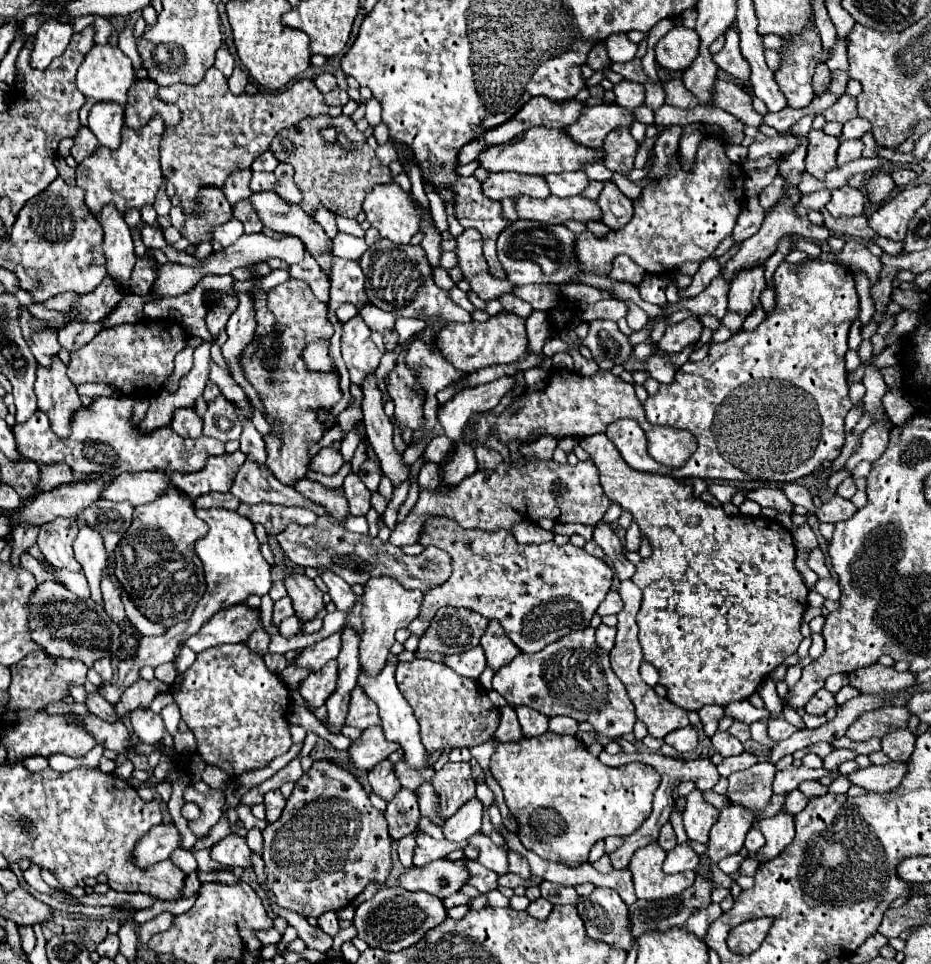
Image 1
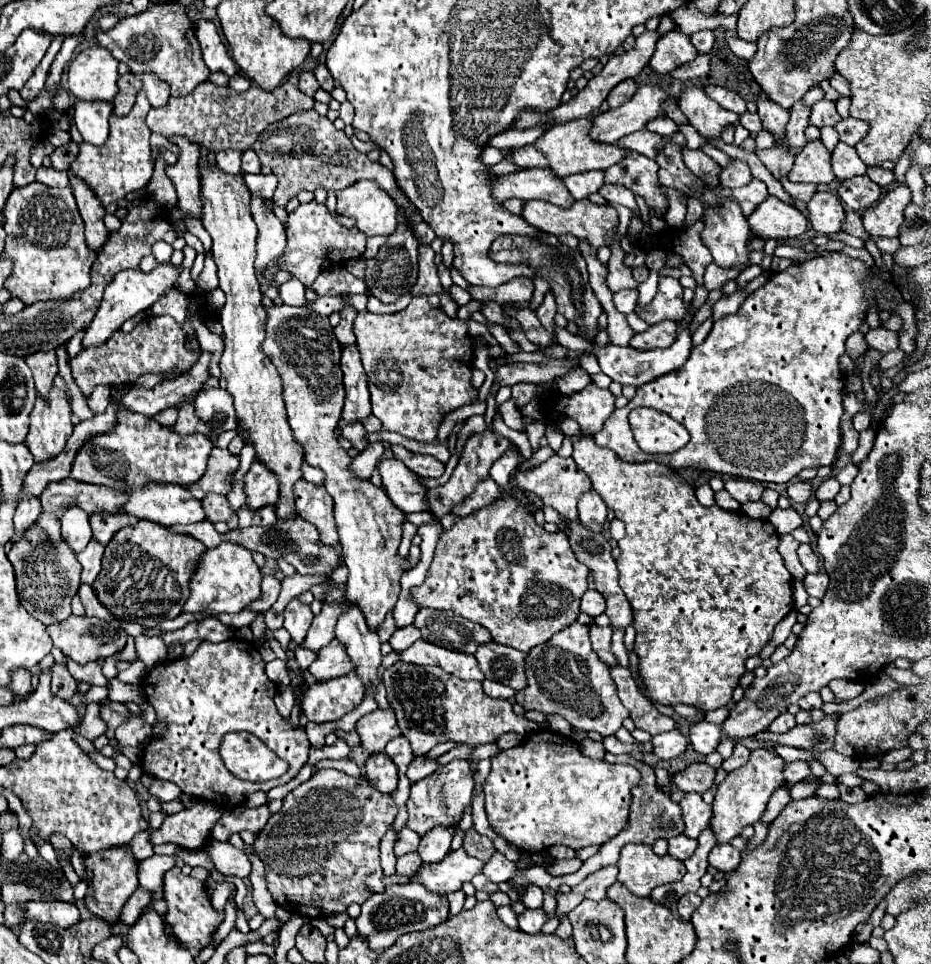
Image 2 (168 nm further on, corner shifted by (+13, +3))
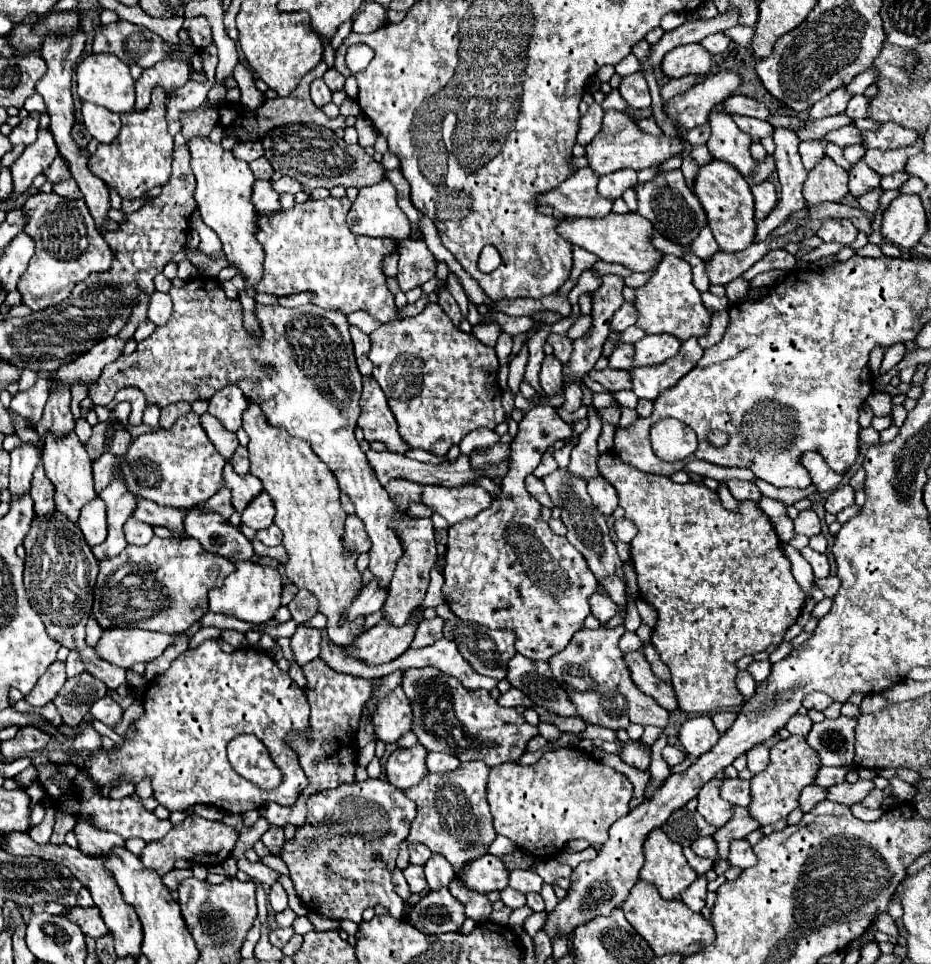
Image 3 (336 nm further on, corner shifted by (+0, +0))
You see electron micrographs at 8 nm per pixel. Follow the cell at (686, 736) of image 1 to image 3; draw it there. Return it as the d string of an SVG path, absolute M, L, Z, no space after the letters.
M668 744L668 746L662 750L662 756L664 756L664 760L668 762L668 766L680 764L680 762L686 758L684 750L682 750L680 746L672 746L672 744Z

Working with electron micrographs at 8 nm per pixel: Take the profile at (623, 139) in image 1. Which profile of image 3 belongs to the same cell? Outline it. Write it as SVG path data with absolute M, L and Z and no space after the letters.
M672 170L668 174L658 174L650 182L636 184L634 192L638 198L638 214L648 218L652 222L654 230L658 230L664 238L668 238L680 246L688 246L690 242L694 242L700 228L706 224L706 214L702 210L702 204L698 202L696 194L688 190L680 170Z

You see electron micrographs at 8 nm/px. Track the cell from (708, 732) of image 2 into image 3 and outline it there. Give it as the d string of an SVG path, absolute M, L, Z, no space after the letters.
M696 716L682 724L678 738L682 742L684 752L698 758L698 756L706 754L706 750L710 750L710 746L714 746L714 742L718 742L720 732L716 730L710 716Z

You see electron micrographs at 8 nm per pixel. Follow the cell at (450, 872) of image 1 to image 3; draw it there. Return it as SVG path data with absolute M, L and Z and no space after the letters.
M484 854L482 858L466 864L466 868L456 878L480 894L490 890L504 890L508 886L508 870L504 868L502 860L492 854Z

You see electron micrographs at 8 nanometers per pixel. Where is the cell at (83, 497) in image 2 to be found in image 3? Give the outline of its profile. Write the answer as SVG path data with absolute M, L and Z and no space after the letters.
M138 498L132 518L146 522L150 526L166 526L172 530L184 530L182 528L182 510L174 510L170 506L160 506L160 504L154 504L144 498Z

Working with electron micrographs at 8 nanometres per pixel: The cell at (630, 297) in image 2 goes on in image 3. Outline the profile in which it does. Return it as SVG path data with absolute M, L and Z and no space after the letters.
M624 302L620 306L620 310L612 318L612 330L620 330L622 332L628 326L634 326L636 320L638 320L638 310L634 310L632 302Z

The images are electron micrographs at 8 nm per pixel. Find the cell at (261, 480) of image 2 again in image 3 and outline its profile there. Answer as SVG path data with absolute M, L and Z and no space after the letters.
M262 490L262 494L258 494L258 498L254 498L254 502L250 502L250 506L246 506L246 510L242 512L242 524L254 530L262 530L268 528L272 522L274 502L270 502L270 496L266 494L266 490Z

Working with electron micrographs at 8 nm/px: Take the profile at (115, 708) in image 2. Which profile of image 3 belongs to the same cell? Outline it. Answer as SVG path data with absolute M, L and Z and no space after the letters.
M104 696L92 704L90 716L104 722L108 728L116 728L122 722L122 708L112 696Z

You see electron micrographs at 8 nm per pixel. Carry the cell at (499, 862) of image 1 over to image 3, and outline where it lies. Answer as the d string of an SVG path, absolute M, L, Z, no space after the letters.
M512 870L510 872L510 886L518 892L540 892L542 878L534 870Z

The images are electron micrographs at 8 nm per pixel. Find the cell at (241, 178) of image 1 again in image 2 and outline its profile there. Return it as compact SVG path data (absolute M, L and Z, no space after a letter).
M237 149L219 151L217 165L227 173L239 173L241 171L241 151L237 151Z

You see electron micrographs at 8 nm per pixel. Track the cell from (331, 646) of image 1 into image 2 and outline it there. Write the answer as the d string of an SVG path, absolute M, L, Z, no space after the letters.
M351 601L345 603L323 603L323 609L319 615L315 615L313 625L305 637L305 647L319 651L321 647L325 647L331 639L335 639L335 625L341 613L347 611L347 607L353 607Z

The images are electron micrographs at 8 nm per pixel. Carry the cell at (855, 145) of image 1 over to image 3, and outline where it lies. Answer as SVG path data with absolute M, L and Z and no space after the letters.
M864 160L852 164L850 168L850 192L852 196L862 196L864 192L868 192L870 188L876 188L880 186L880 176L878 172L874 172L870 166L866 166Z

